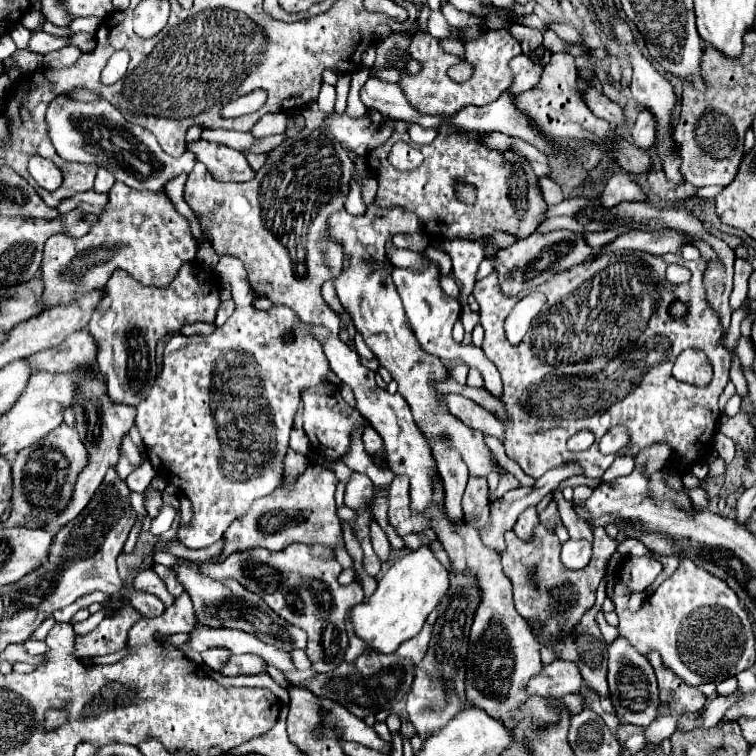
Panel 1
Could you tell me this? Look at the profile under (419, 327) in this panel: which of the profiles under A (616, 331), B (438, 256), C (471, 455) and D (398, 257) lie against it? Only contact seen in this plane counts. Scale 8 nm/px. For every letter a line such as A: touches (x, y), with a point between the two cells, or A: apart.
A: touches (496, 367)
B: touches (433, 261)
C: touches (408, 320)
D: touches (413, 268)

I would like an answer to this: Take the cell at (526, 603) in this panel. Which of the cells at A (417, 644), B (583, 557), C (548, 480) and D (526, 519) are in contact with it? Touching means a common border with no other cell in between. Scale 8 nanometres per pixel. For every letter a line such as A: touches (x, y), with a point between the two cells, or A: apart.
A: apart
B: touches (574, 569)
C: touches (505, 540)
D: touches (528, 536)

